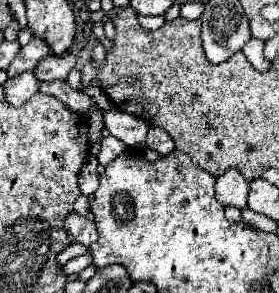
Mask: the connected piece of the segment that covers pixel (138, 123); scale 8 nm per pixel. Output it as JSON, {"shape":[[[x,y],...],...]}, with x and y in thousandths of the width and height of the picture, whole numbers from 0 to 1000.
{"shape":[[[401,362],[391,379],[376,379],[373,420],[391,454],[448,481],[455,502],[520,495],[534,427],[513,406],[462,392],[448,379],[427,379],[419,365]]]}

